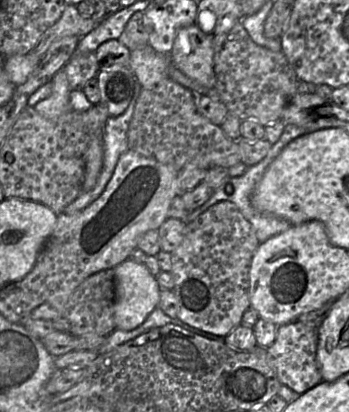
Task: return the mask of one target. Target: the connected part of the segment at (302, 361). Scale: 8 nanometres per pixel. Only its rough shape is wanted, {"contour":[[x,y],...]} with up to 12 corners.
{"contour":[[278,326],[268,357],[278,380],[301,395],[322,382],[318,327]]}

